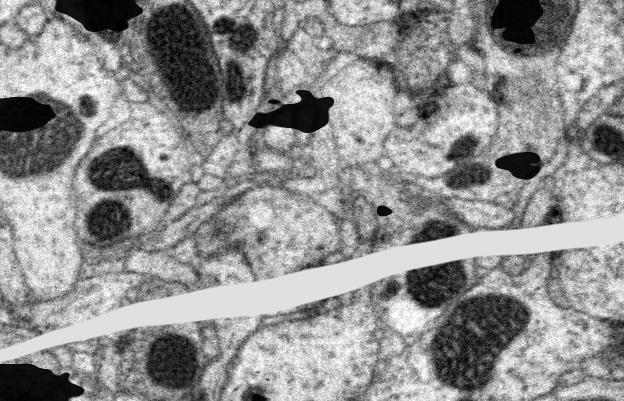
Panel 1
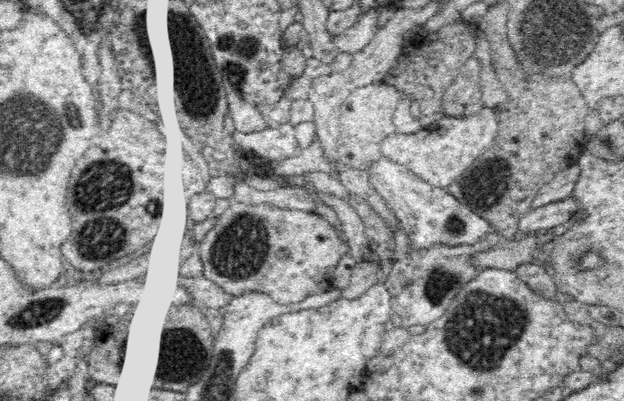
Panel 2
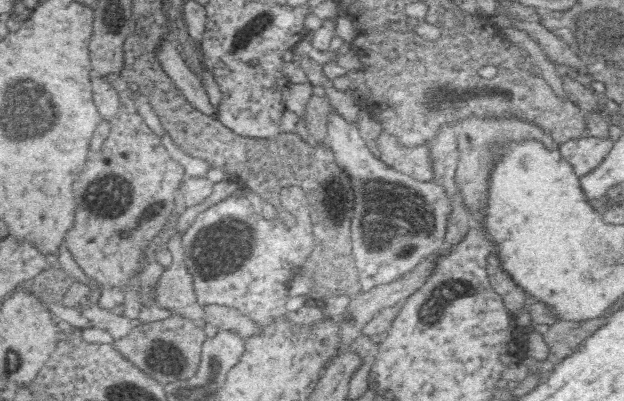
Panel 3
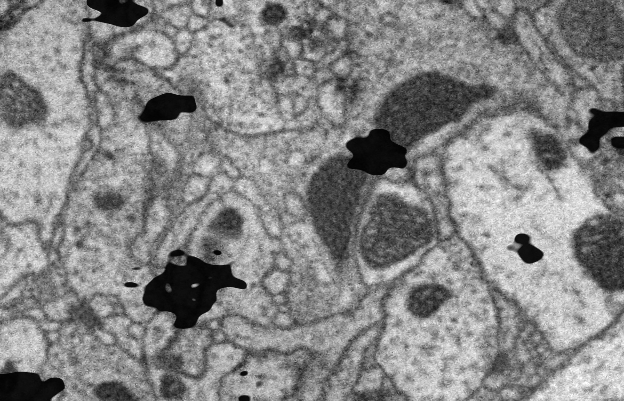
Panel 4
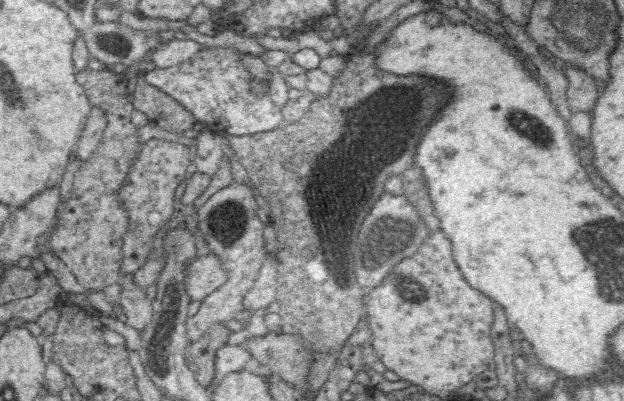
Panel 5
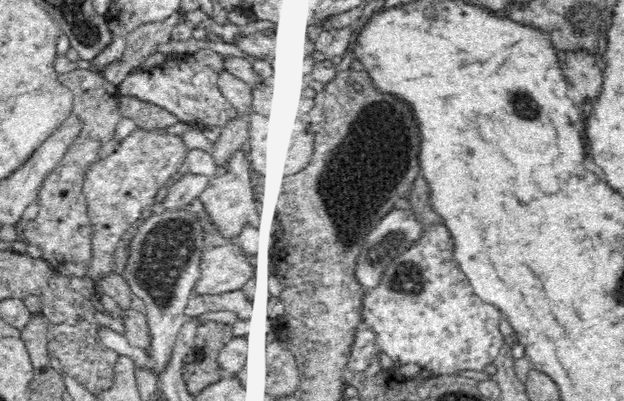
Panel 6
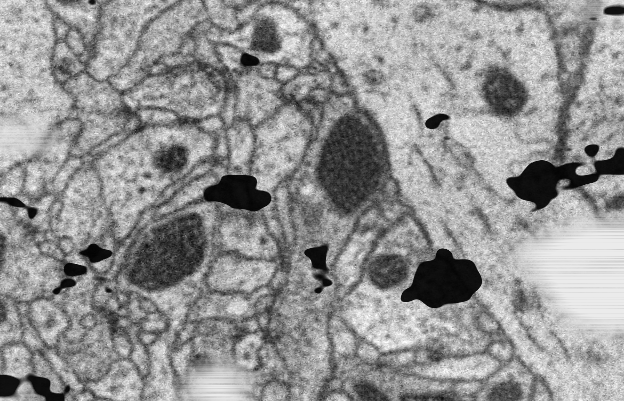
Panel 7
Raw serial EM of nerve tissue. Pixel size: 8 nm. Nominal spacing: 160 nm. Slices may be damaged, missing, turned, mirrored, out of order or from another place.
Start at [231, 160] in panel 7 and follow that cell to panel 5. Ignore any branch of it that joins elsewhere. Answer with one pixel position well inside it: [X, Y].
[229, 222]

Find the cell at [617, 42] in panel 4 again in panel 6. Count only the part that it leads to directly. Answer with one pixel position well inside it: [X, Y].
[575, 15]

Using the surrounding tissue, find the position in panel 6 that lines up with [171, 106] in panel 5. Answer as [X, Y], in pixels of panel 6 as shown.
[158, 105]

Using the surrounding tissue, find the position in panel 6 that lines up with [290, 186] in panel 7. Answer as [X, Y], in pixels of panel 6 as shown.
[299, 187]

